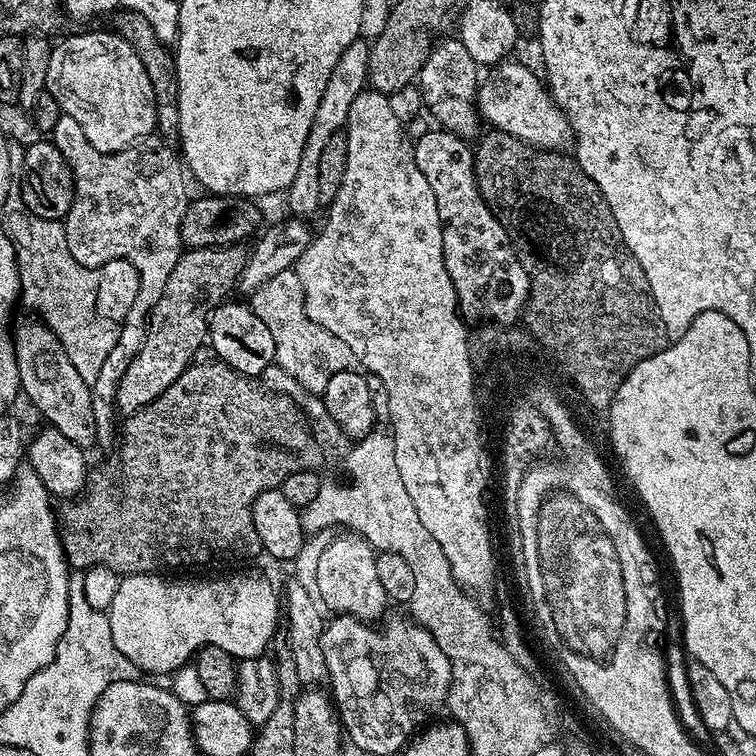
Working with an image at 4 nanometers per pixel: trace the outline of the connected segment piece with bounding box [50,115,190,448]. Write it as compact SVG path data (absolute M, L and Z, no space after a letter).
M62 115L50 133L50 139L62 158L66 158L74 178L74 198L62 221L70 254L74 254L82 266L97 270L111 260L129 260L140 275L138 298L134 298L130 314L126 314L119 325L120 332L118 328L110 354L106 362L102 362L102 370L98 370L98 378L90 386L96 444L108 448L118 440L118 382L122 382L122 374L126 374L134 354L138 354L147 318L158 298L162 298L166 278L170 278L170 270L178 266L178 258L184 248L180 227L190 203L189 181L181 157L175 151L172 153L168 149L171 147L160 138L142 140L124 152L99 152L90 146L86 134L82 134L82 126L78 126L74 118Z

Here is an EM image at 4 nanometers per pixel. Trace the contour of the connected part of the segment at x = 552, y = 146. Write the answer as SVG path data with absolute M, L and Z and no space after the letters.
M505 58L491 69L492 77L479 85L476 93L476 111L481 121L497 132L510 134L513 140L521 140L534 148L549 152L567 153L573 147L572 127L564 111L552 101L545 81L535 76L524 64L513 58Z

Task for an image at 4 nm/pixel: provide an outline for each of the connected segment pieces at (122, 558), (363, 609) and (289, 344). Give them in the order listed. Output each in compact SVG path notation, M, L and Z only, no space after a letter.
M209 358L205 364L193 362L186 371L168 387L152 404L147 404L132 416L127 417L122 424L122 435L118 440L120 448L120 485L115 488L106 477L89 479L85 489L79 496L69 499L64 509L58 512L58 527L60 529L60 545L64 548L64 559L73 569L85 570L96 564L104 564L121 577L147 572L163 573L164 568L200 568L203 564L240 564L243 560L252 560L261 555L258 530L254 530L252 521L252 504L262 494L271 488L280 488L284 479L296 472L296 436L311 436L313 429L304 417L305 409L288 396L279 392L270 392L255 379L243 376L228 364L221 364L215 358Z
M347 535L332 538L318 558L319 592L329 613L353 616L365 622L379 621L385 615L384 607L389 607L390 601L378 578L378 552L361 535Z
M287 268L282 274L274 274L270 282L262 282L250 297L250 307L262 322L266 322L274 338L275 363L286 370L309 394L323 394L326 382L334 374L342 374L357 367L354 350L335 334L330 334L318 322L311 320L304 309L304 297L298 294L300 283L295 270Z

